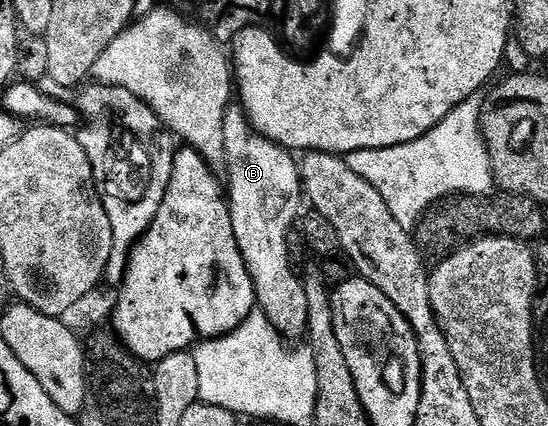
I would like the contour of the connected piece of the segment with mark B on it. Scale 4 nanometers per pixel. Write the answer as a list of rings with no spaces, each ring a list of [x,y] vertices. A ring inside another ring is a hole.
[[[231,105],[225,113],[225,195],[229,200],[233,233],[237,237],[237,249],[241,249],[241,257],[249,269],[249,277],[253,281],[255,302],[258,310],[272,322],[282,338],[287,341],[299,341],[307,334],[309,321],[309,304],[305,301],[305,289],[302,278],[289,261],[291,247],[287,238],[300,218],[299,206],[305,203],[303,194],[303,178],[299,175],[299,163],[292,152],[287,151],[269,141],[261,133],[253,129],[242,106]]]

